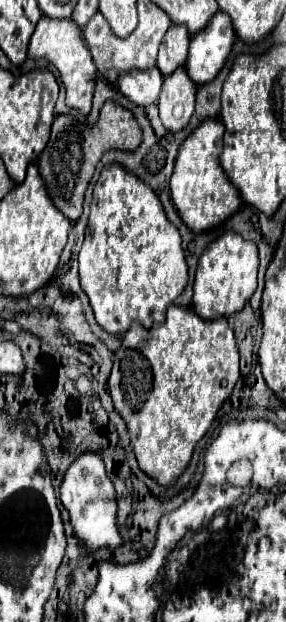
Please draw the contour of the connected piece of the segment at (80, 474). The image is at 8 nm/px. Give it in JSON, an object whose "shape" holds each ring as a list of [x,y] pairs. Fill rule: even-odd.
{"shape":[[[83,454],[69,466],[69,470],[61,482],[59,500],[69,510],[73,530],[81,542],[85,540],[87,552],[89,552],[89,546],[93,546],[93,548],[113,546],[115,548],[121,544],[121,536],[115,526],[115,512],[117,512],[115,490],[113,490],[111,480],[105,474],[105,466],[99,456]]]}

